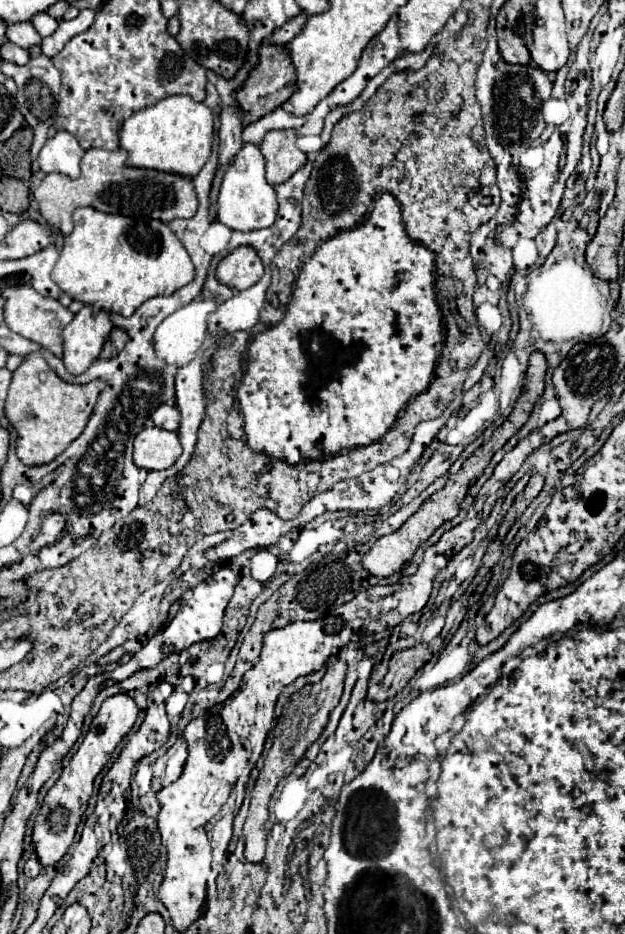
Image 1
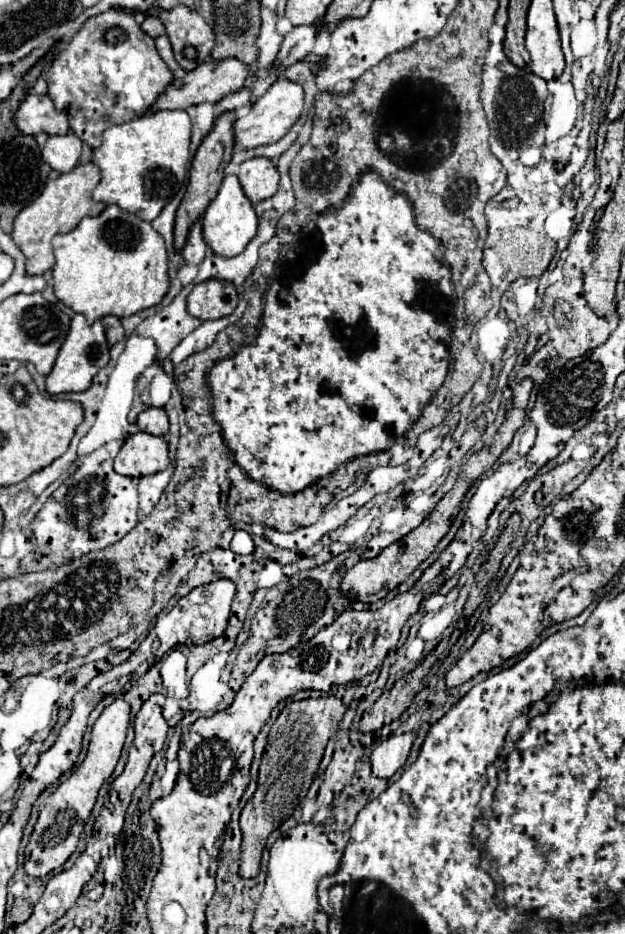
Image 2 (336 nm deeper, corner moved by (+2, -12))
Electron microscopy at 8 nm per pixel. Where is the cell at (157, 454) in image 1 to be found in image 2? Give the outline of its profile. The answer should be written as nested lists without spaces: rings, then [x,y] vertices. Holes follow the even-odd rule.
[[[136,432],[126,438],[124,446],[120,448],[114,470],[122,476],[148,476],[166,470],[170,464],[168,458],[168,444],[160,436],[152,436],[148,432]]]

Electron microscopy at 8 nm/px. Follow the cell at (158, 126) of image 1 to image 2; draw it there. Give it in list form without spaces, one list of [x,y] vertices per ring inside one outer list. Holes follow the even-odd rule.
[[[158,110],[138,120],[110,126],[102,134],[102,144],[92,150],[92,164],[96,164],[100,170],[100,182],[94,188],[92,198],[96,202],[116,204],[124,212],[136,214],[138,218],[152,222],[184,184],[188,160],[190,160],[190,116],[184,110]]]

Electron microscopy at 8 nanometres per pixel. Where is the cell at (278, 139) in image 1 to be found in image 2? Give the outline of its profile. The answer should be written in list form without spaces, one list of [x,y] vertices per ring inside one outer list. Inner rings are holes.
[[[252,158],[240,164],[238,180],[246,198],[252,204],[258,204],[266,198],[272,198],[278,190],[278,170],[272,160],[268,158]]]

